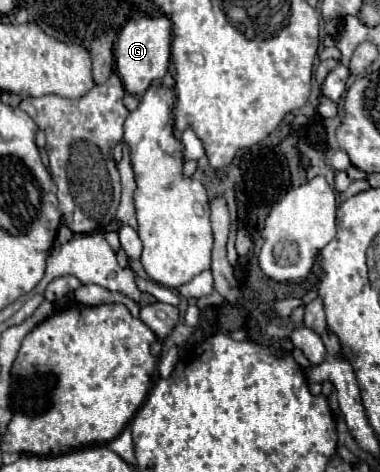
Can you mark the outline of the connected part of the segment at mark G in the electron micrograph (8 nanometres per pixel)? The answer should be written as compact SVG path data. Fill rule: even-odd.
M141 16L129 20L123 30L119 32L117 44L115 44L115 64L117 74L123 80L123 86L129 94L141 96L153 80L159 80L165 76L169 68L169 48L171 48L171 22L167 16Z

